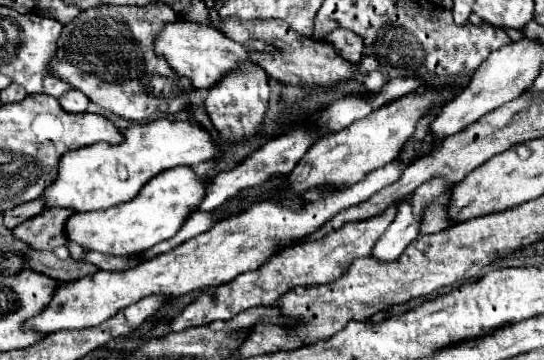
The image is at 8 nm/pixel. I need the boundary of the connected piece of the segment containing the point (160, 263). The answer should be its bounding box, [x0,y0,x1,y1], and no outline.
[25,140,435,334]

